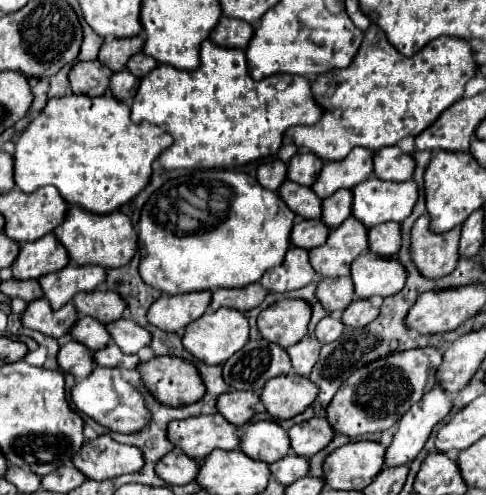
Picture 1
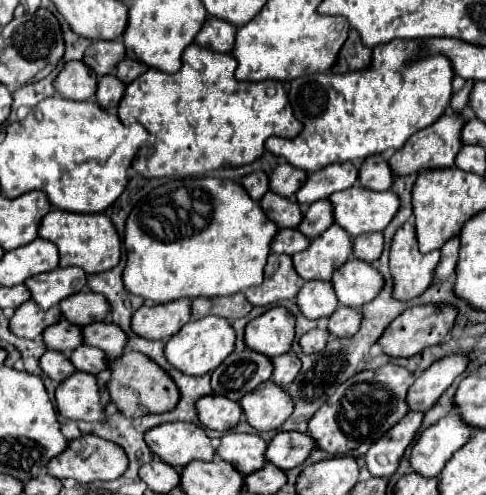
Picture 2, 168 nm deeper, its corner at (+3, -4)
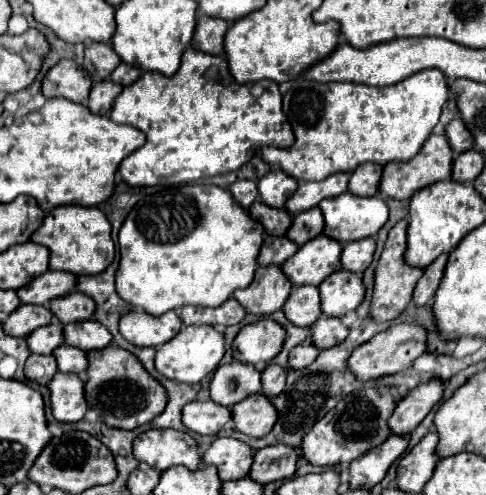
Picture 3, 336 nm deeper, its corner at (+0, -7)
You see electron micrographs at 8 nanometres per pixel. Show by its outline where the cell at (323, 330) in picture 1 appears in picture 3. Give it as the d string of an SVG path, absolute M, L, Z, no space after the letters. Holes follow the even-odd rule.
M312 342L298 344L290 352L290 366L292 368L306 368L306 366L310 366L318 358L318 354L320 354L320 350Z

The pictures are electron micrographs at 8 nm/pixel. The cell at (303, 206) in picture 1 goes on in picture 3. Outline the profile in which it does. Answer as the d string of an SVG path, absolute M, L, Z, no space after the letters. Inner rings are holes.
M256 200L256 204L252 204L248 212L254 220L264 224L268 234L274 234L274 236L284 236L292 226L292 216L288 214L288 210L284 212L284 208L270 208L260 200Z

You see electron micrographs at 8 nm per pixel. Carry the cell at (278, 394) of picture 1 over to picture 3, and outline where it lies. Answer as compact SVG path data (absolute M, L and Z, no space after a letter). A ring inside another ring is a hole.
M256 392L254 396L248 396L232 406L232 418L240 432L262 438L274 428L278 420L278 410L272 400L268 400L268 396Z

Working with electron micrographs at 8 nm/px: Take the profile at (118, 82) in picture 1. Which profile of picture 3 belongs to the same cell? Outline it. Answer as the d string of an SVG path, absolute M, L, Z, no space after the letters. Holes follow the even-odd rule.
M102 80L102 82L96 82L92 92L90 92L90 100L88 100L88 108L90 112L94 114L100 114L100 116L110 116L110 110L112 110L112 104L116 100L116 96L122 92L122 86L112 82L112 80Z

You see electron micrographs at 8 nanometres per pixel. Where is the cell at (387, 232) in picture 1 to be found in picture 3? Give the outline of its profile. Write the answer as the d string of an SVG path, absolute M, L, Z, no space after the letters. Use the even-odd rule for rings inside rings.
M364 238L364 240L356 240L352 244L346 244L340 260L342 260L342 266L346 270L362 274L372 264L374 252L376 252L376 240Z

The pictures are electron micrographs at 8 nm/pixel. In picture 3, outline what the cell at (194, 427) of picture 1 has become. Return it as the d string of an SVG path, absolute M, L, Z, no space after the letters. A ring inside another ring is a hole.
M178 430L142 432L134 440L134 456L160 472L172 466L186 466L196 470L202 464L198 442L188 432Z

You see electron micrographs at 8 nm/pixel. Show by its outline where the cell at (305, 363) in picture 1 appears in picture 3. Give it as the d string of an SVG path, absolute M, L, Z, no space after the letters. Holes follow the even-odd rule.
M268 364L264 370L262 370L262 392L268 396L268 398L274 398L278 396L284 386L286 386L286 368L278 366L278 364Z

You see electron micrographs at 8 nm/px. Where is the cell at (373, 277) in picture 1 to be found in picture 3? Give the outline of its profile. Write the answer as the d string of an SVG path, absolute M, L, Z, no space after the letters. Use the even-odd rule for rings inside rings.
M348 270L334 272L318 286L318 290L322 298L322 312L326 316L344 316L346 312L356 310L366 296L362 278Z

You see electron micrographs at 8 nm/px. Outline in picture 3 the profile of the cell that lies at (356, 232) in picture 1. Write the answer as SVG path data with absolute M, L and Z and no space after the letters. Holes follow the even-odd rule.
M320 234L298 248L298 252L282 264L284 274L296 286L312 284L318 286L332 272L340 270L342 244L326 234Z

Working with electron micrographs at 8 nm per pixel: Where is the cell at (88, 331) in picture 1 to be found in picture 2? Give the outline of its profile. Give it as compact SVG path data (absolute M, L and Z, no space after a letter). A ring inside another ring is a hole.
M61 319L61 321L53 323L49 329L45 329L43 343L47 345L47 349L61 351L63 355L69 355L79 345L83 345L81 329L73 323L69 323L67 319Z

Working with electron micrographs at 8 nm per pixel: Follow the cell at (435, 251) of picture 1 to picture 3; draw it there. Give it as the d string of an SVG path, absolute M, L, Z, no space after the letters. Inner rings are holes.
M398 222L388 232L388 240L386 240L384 252L382 252L378 268L376 268L374 294L372 294L372 316L376 322L390 322L390 320L398 318L406 310L406 306L412 304L416 282L420 280L424 270L404 262L404 254L406 254L406 222Z

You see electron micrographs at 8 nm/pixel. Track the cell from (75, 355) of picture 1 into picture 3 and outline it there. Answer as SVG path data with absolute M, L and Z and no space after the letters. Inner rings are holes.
M30 354L24 366L24 374L28 380L38 382L38 384L48 384L54 374L58 372L56 358L54 356L40 356L40 354Z

